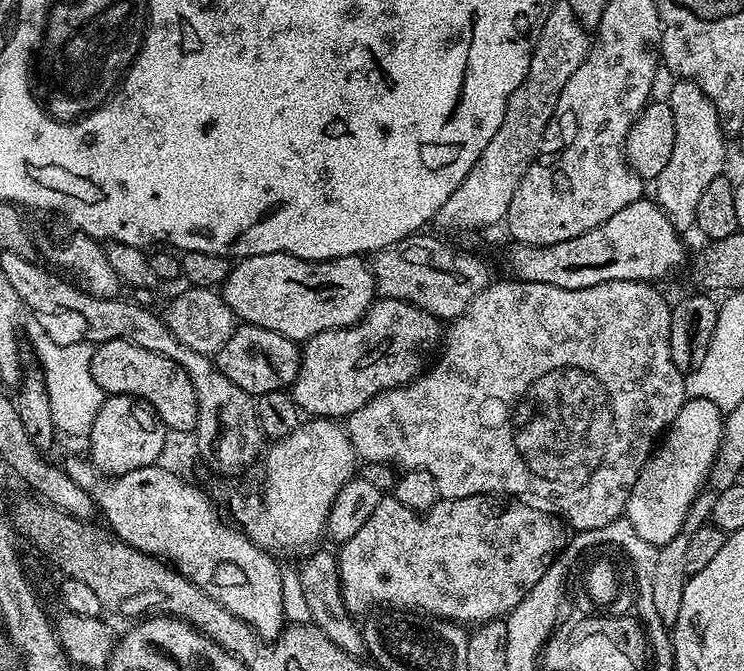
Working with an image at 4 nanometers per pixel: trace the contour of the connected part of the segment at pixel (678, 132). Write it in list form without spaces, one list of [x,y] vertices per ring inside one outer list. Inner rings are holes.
[[[692,80],[675,81],[676,85],[666,93],[670,110],[674,110],[674,151],[670,154],[670,162],[662,166],[662,174],[654,181],[656,193],[654,199],[677,230],[691,229],[696,222],[698,201],[706,186],[714,182],[725,171],[724,139],[726,133],[720,122],[718,110],[714,110],[714,102]]]

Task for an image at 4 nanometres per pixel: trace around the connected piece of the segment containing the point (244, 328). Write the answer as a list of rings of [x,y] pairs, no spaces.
[[[241,323],[226,338],[226,346],[222,346],[214,354],[218,370],[234,382],[234,386],[242,386],[246,394],[258,397],[287,389],[296,380],[300,369],[300,354],[302,348],[299,343],[274,330],[266,330],[262,326]]]

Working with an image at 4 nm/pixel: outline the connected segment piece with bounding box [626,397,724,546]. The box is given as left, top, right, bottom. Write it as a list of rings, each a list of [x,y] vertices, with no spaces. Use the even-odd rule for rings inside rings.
[[[698,397],[685,399],[682,410],[678,410],[674,422],[668,425],[658,447],[644,463],[644,469],[640,471],[630,490],[626,519],[630,522],[630,526],[634,526],[634,531],[644,541],[659,546],[670,542],[670,538],[674,538],[680,533],[686,522],[686,514],[690,510],[690,506],[696,501],[696,495],[702,491],[709,479],[723,429],[724,416],[714,402]]]

